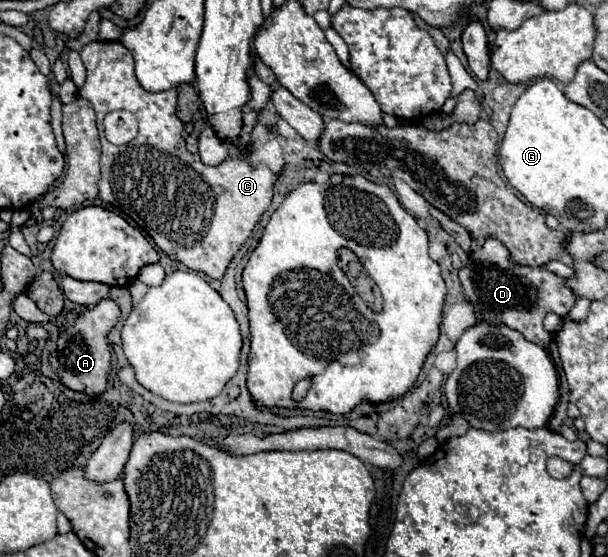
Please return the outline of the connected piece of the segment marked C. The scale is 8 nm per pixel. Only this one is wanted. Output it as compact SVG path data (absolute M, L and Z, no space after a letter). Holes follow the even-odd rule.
M94 41L80 51L80 57L86 67L86 83L80 89L80 97L86 97L92 103L96 111L96 123L100 127L100 141L102 141L100 199L104 203L110 203L118 211L122 211L138 227L142 227L170 259L180 261L192 271L200 271L212 279L222 281L232 257L244 245L250 231L260 221L260 215L270 207L272 185L276 179L274 173L262 163L252 165L250 161L238 159L238 157L228 157L216 167L202 165L198 155L192 155L186 151L186 143L182 139L184 125L176 117L178 93L176 91L148 93L143 90L134 77L134 59L130 51L120 45L120 41L106 41L106 43ZM116 109L132 111L140 123L136 139L120 147L104 139L102 125L100 125L104 115Z

